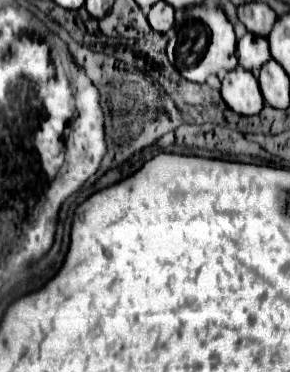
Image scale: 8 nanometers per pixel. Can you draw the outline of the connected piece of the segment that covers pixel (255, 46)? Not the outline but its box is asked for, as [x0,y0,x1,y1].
[237,32,271,72]

